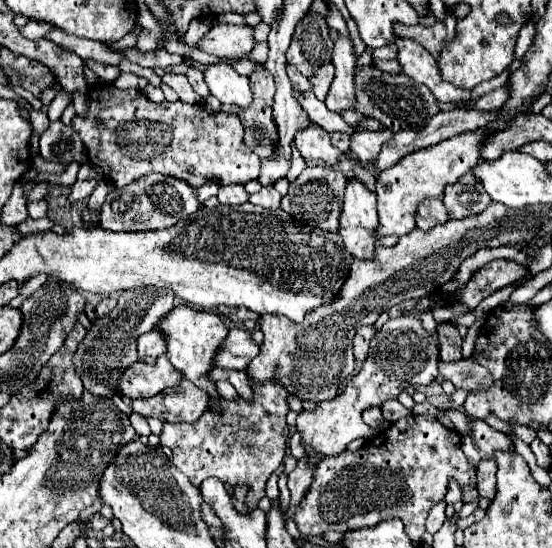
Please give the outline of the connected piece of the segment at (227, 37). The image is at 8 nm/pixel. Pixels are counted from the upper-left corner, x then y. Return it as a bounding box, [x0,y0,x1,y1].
[196,24,254,58]

